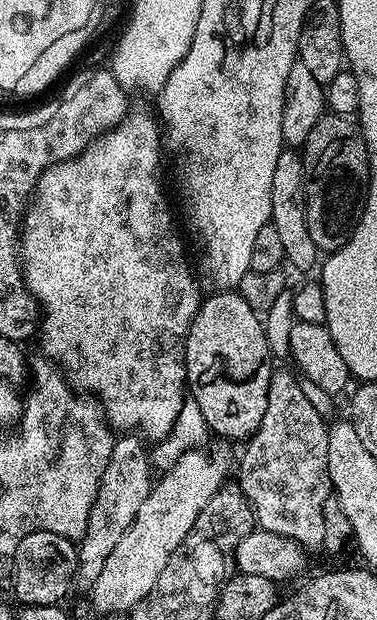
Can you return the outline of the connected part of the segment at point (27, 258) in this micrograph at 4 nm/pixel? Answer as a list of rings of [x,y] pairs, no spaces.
[[[132,110],[118,127],[113,127],[100,135],[80,155],[66,159],[64,163],[54,163],[44,171],[23,212],[21,234],[17,244],[23,280],[27,283],[31,296],[39,303],[41,322],[37,340],[39,339],[40,345],[43,346],[42,354],[58,365],[80,392],[90,393],[99,400],[110,426],[116,432],[139,433],[144,427],[148,435],[146,438],[151,441],[158,441],[167,436],[173,429],[173,421],[177,421],[177,413],[181,413],[181,405],[188,390],[183,344],[187,342],[187,331],[191,327],[191,322],[195,320],[195,314],[199,312],[201,302],[200,280],[197,275],[195,280],[195,275],[187,264],[187,255],[183,252],[183,239],[175,228],[175,219],[171,216],[171,207],[167,204],[167,195],[163,192],[162,181],[159,180],[159,166],[162,163],[164,166],[165,144],[158,118],[152,112],[150,115],[147,111]]]

